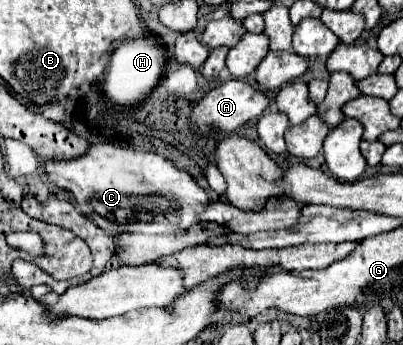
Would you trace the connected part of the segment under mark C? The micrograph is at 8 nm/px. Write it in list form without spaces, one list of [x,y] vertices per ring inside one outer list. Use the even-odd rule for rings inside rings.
[[[96,143],[78,159],[48,159],[44,169],[48,179],[70,191],[82,205],[82,211],[106,231],[156,235],[172,225],[190,227],[210,205],[210,195],[196,183],[196,179],[158,153]],[[156,197],[162,197],[164,201],[156,201]]]

